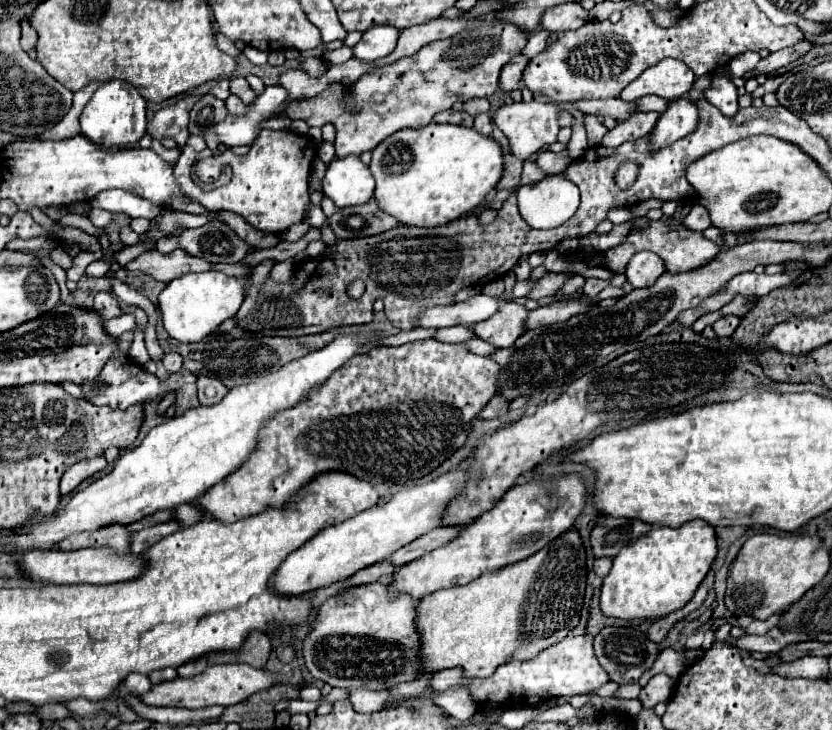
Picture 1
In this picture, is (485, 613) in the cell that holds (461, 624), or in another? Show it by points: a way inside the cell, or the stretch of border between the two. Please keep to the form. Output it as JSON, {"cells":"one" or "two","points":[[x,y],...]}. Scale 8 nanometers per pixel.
{"cells":"one","points":[[473,622]]}

